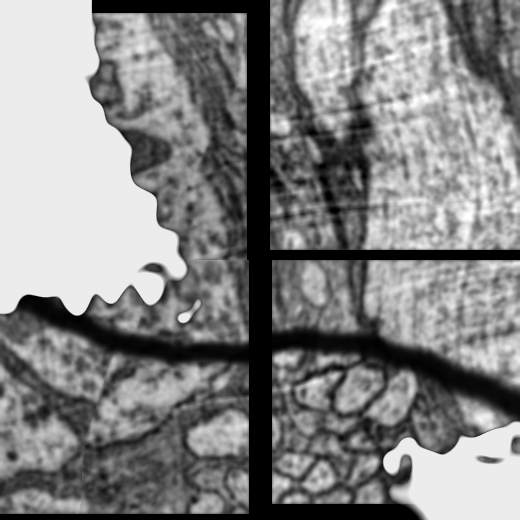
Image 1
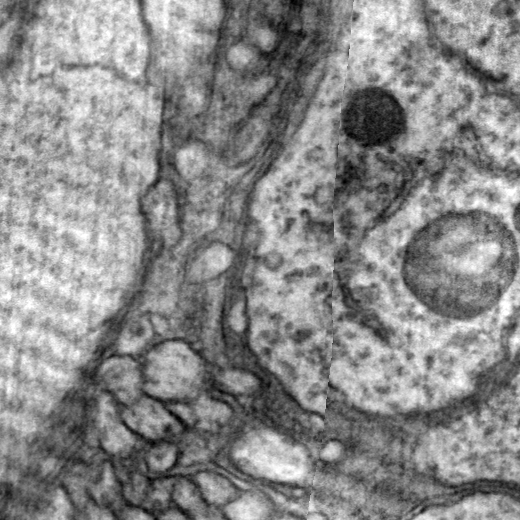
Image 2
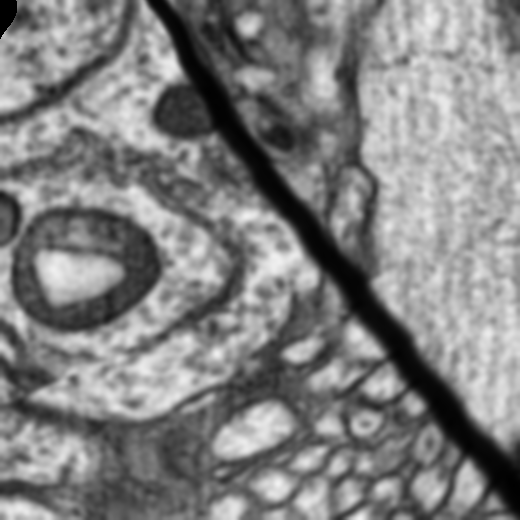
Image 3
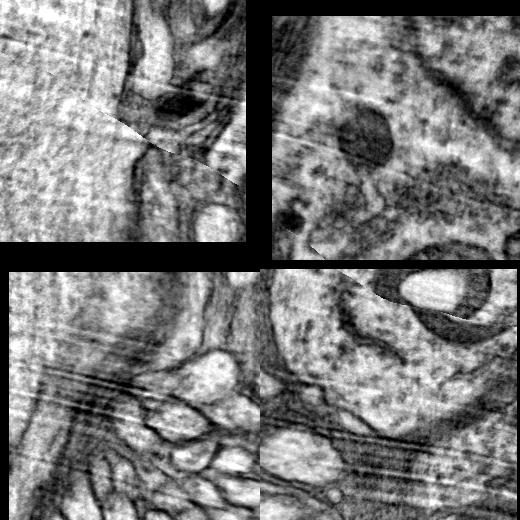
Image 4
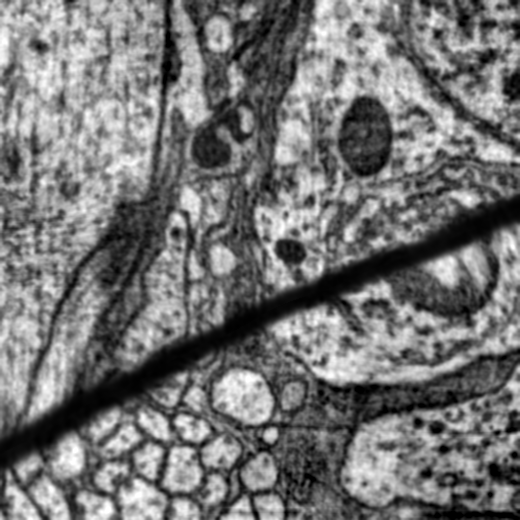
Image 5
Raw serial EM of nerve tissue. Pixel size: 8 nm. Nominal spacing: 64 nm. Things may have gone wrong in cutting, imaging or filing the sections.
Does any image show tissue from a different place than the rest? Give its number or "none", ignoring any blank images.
none

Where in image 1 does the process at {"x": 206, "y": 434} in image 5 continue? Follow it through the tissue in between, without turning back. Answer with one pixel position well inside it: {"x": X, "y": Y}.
{"x": 295, "y": 465}

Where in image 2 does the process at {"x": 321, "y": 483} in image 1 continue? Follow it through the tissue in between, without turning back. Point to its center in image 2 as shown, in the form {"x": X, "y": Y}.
{"x": 188, "y": 498}

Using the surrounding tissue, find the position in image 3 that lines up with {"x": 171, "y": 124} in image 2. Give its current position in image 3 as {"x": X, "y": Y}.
{"x": 347, "y": 108}

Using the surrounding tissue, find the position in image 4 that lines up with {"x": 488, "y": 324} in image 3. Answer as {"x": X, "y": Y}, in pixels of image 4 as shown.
{"x": 16, "y": 338}

